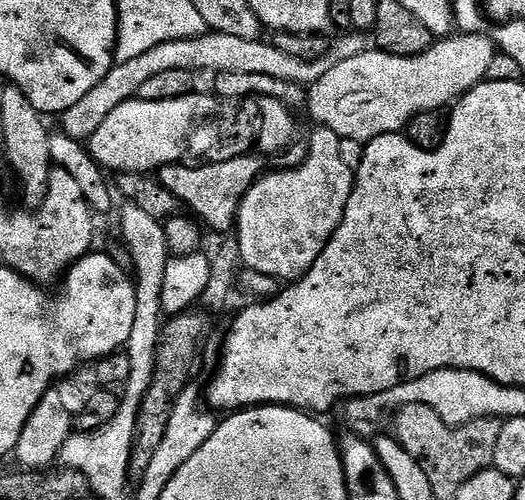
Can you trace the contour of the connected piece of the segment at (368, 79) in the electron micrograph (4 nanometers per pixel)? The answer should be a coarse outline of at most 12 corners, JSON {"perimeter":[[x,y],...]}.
{"perimeter":[[486,34],[367,50],[309,85],[343,140],[401,133],[491,75]]}

